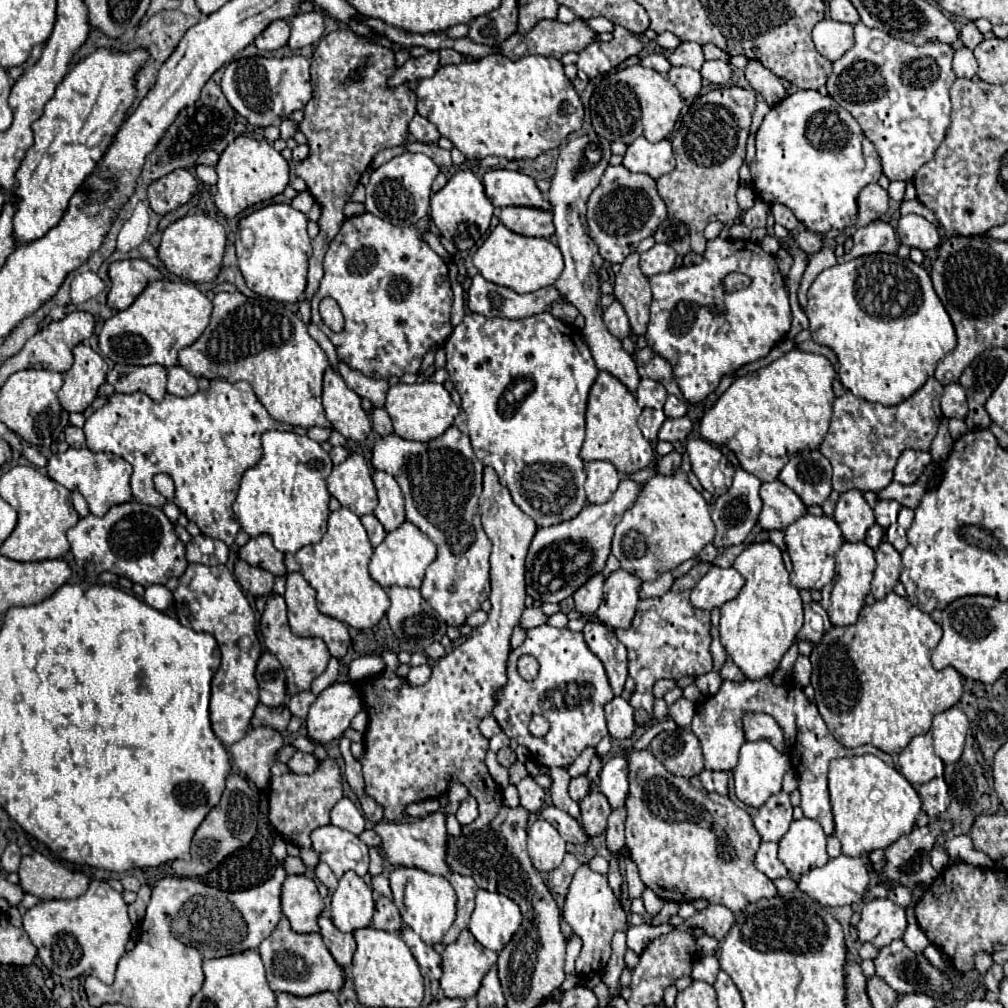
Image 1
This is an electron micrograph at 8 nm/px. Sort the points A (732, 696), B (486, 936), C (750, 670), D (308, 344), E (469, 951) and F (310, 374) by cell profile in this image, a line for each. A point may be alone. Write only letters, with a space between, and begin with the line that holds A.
A
B
C
D F
E

